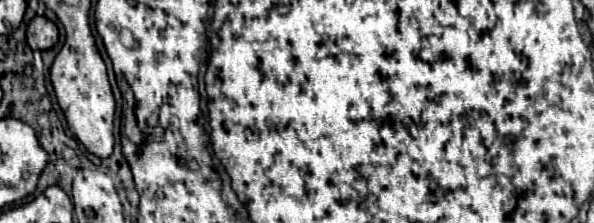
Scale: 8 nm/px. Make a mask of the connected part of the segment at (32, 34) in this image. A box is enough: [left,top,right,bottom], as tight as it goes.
[26,17,58,51]

